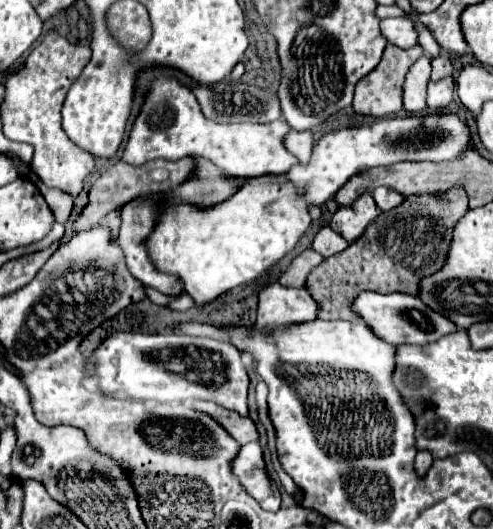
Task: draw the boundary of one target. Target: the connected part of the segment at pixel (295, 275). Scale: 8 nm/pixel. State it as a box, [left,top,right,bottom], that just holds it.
[279,247,323,287]

